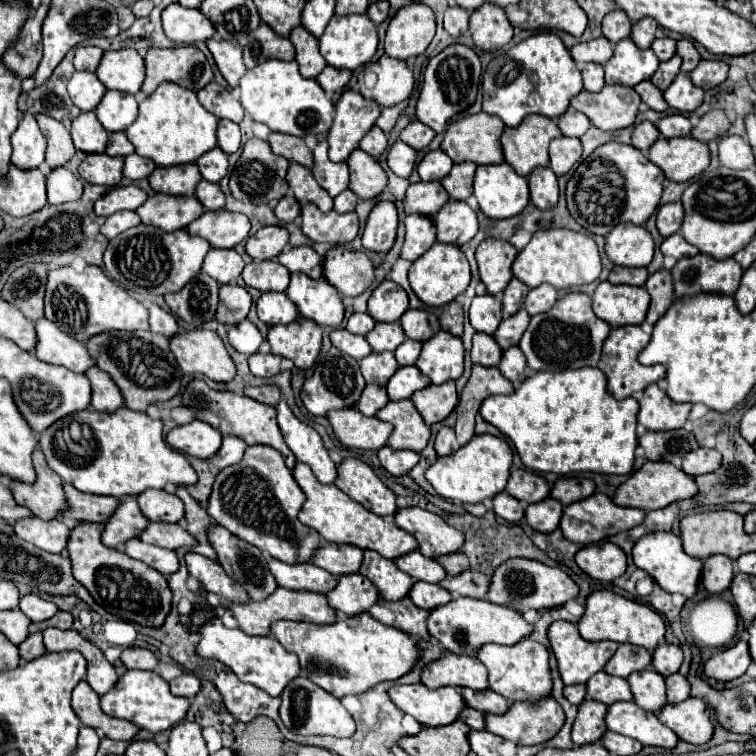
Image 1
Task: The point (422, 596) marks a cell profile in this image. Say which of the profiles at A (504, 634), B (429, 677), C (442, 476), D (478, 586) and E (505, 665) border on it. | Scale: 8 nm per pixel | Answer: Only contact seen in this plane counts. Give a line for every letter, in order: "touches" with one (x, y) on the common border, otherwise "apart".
A: touches (441, 605)
B: apart
C: apart
D: touches (446, 589)
E: apart

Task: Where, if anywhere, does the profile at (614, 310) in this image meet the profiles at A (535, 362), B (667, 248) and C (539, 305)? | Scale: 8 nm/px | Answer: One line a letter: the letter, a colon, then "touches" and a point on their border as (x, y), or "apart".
A: touches (597, 315)
B: apart
C: apart

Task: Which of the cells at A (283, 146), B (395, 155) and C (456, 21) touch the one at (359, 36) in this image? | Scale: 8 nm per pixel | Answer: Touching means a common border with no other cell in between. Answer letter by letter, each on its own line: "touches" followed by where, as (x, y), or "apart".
A: apart
B: apart
C: apart

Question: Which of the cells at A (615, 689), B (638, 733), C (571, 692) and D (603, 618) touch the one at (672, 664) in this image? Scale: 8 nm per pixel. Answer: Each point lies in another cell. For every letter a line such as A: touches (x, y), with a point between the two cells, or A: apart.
A: apart
B: apart
C: apart
D: touches (657, 645)

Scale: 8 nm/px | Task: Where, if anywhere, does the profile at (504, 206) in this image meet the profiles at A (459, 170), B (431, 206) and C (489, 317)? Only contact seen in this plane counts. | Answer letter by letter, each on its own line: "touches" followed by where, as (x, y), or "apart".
A: touches (473, 179)
B: apart
C: apart

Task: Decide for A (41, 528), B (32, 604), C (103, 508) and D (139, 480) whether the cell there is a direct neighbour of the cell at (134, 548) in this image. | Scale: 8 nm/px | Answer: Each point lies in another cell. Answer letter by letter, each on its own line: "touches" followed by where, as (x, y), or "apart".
A: apart
B: apart
C: apart
D: apart

